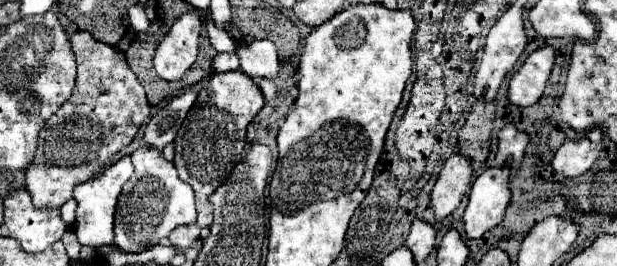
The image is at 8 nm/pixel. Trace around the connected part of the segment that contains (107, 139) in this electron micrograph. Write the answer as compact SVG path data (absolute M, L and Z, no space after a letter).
M76 31L70 35L70 43L78 65L72 97L38 133L34 161L24 171L26 187L36 207L60 207L72 197L76 185L100 177L110 157L122 151L150 117L144 87L128 67L120 49L96 41L88 31Z

